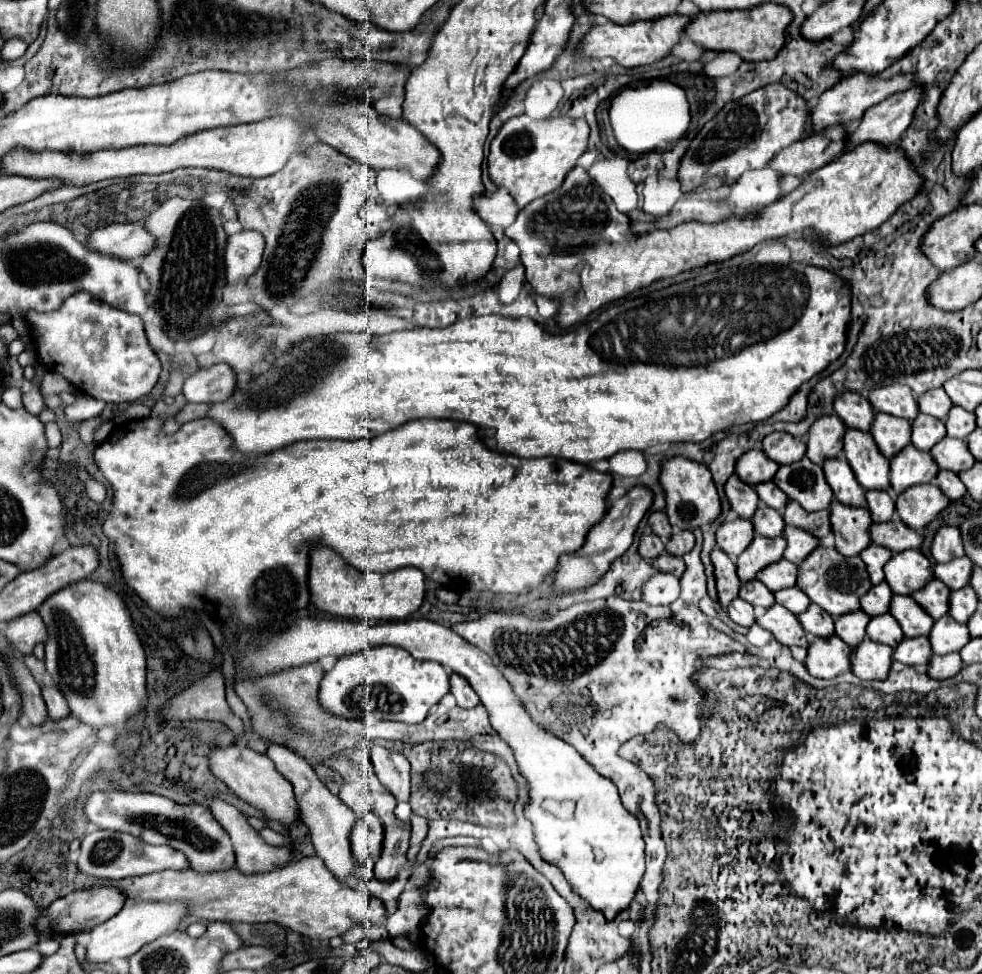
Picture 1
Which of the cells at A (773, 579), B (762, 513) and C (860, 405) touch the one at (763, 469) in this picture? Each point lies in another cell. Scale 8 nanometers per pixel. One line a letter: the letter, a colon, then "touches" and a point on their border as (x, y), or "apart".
A: apart
B: apart
C: apart

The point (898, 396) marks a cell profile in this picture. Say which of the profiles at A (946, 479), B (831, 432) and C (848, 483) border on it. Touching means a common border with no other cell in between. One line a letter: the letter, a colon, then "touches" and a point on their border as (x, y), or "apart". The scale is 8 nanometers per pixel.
A: apart
B: apart
C: apart

